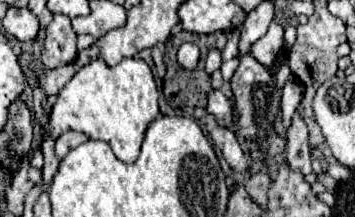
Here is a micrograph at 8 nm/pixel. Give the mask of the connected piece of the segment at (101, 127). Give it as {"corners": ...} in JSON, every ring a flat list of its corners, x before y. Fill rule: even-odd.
{"corners":[[97,58,83,66,59,92,49,114,49,136,57,140,67,130,83,132,91,140,107,142,119,160,133,164,151,120,159,116,157,98,155,78,141,58,125,58,113,68]]}

